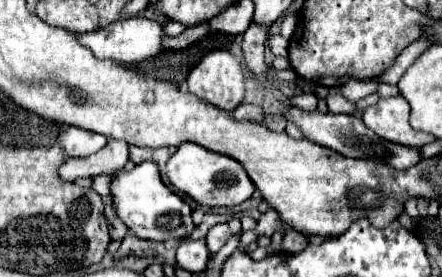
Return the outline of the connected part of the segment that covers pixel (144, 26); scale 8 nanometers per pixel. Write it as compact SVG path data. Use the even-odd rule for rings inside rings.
M122 18L112 22L106 28L100 30L92 30L88 34L76 34L78 42L86 48L92 50L92 54L100 60L116 60L116 62L124 62L124 64L134 64L134 62L142 62L148 60L152 56L156 56L162 46L160 46L160 38L162 38L162 26L154 20L148 18Z

